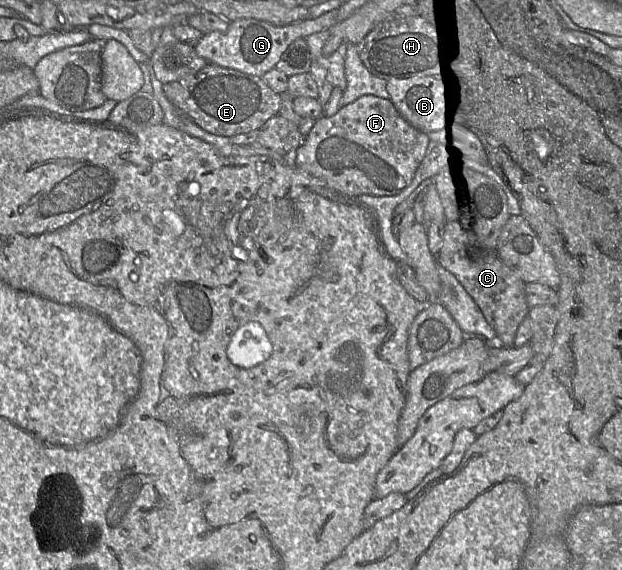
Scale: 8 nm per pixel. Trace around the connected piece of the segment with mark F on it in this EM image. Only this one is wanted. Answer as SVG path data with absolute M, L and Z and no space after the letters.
M364 95L340 108L331 117L322 115L303 142L291 156L297 169L324 180L342 195L357 198L362 195L391 197L405 189L425 157L429 136L408 123L396 110L390 99Z

